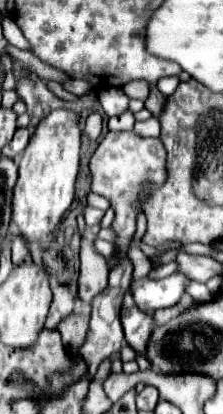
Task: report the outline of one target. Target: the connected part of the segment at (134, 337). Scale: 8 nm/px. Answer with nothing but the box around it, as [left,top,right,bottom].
[120,291,155,353]

